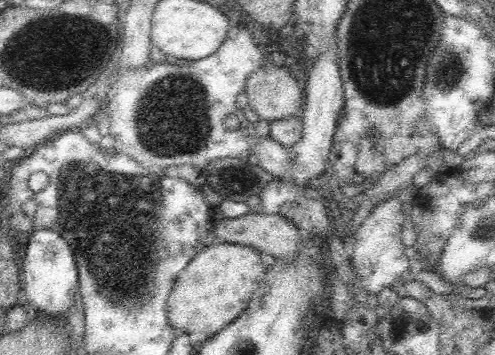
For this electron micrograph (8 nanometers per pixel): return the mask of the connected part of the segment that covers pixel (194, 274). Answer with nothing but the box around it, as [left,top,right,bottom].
[167,241,267,339]

